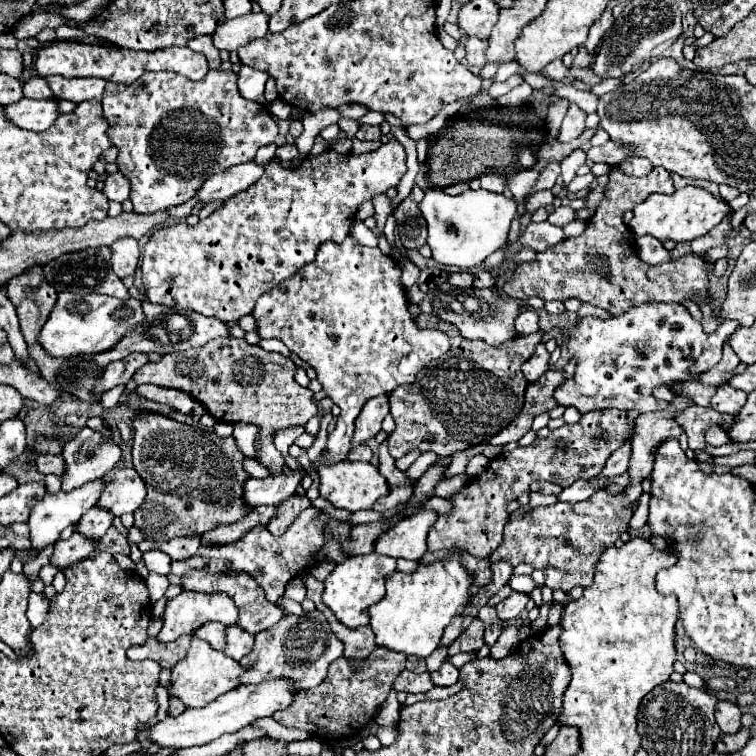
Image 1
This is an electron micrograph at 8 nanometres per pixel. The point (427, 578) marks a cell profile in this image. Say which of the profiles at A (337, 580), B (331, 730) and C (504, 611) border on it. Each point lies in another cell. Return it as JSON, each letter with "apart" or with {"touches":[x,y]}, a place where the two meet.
{"A":{"touches":[380,599]},"B":{"touches":[392,650]},"C":"apart"}

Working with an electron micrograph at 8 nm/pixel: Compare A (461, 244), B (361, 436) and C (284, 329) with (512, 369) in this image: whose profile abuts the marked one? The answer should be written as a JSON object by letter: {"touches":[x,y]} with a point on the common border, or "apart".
{"A":"apart","B":{"touches":[389,404]},"C":{"touches":[442,332]}}

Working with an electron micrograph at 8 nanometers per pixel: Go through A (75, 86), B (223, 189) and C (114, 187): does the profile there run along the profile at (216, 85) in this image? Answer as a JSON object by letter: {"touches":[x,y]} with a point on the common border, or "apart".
{"A":{"touches":[102,91]},"B":{"touches":[218,173]},"C":{"touches":[130,182]}}

